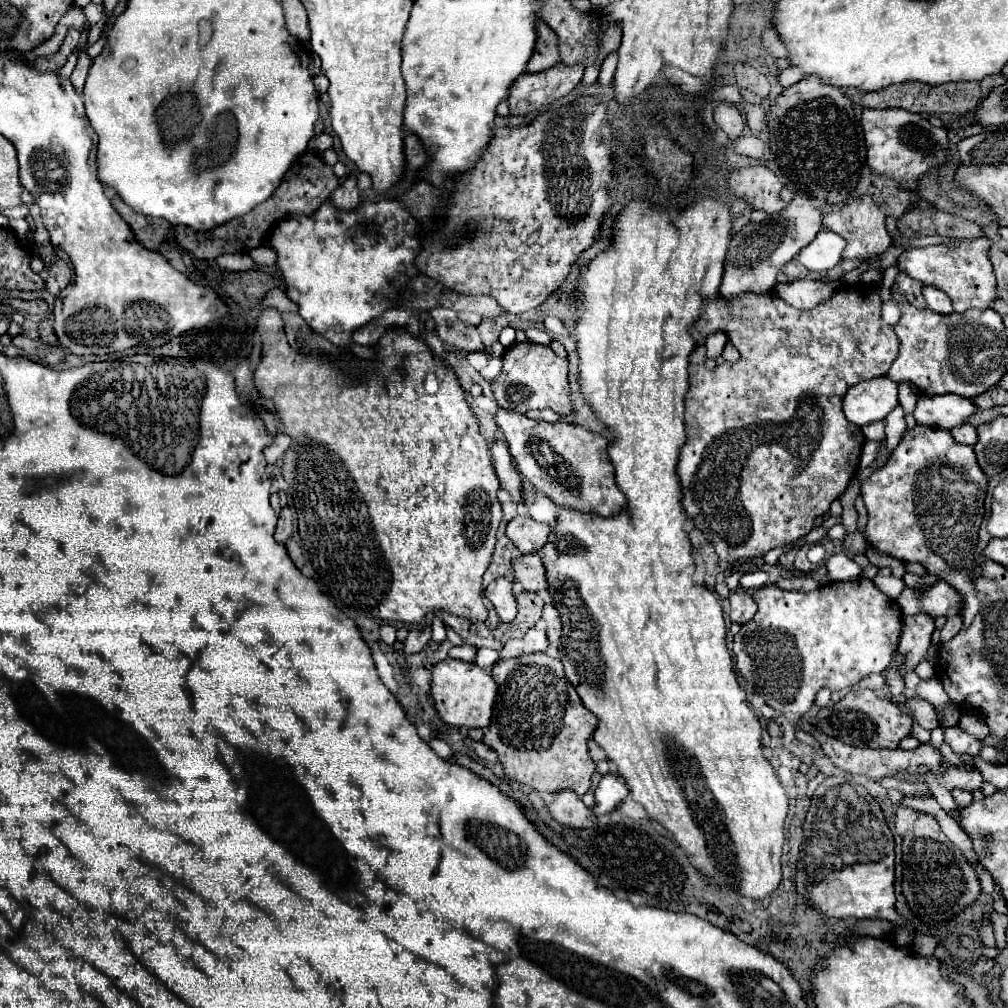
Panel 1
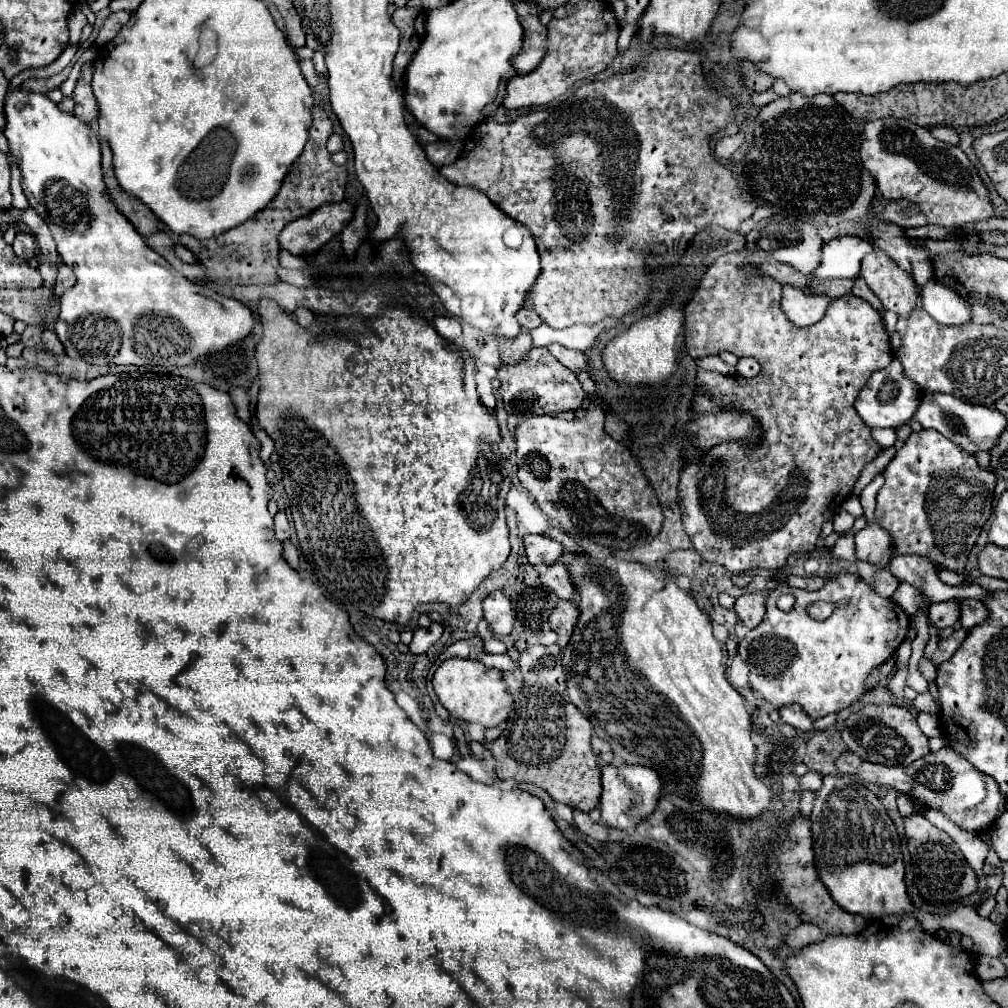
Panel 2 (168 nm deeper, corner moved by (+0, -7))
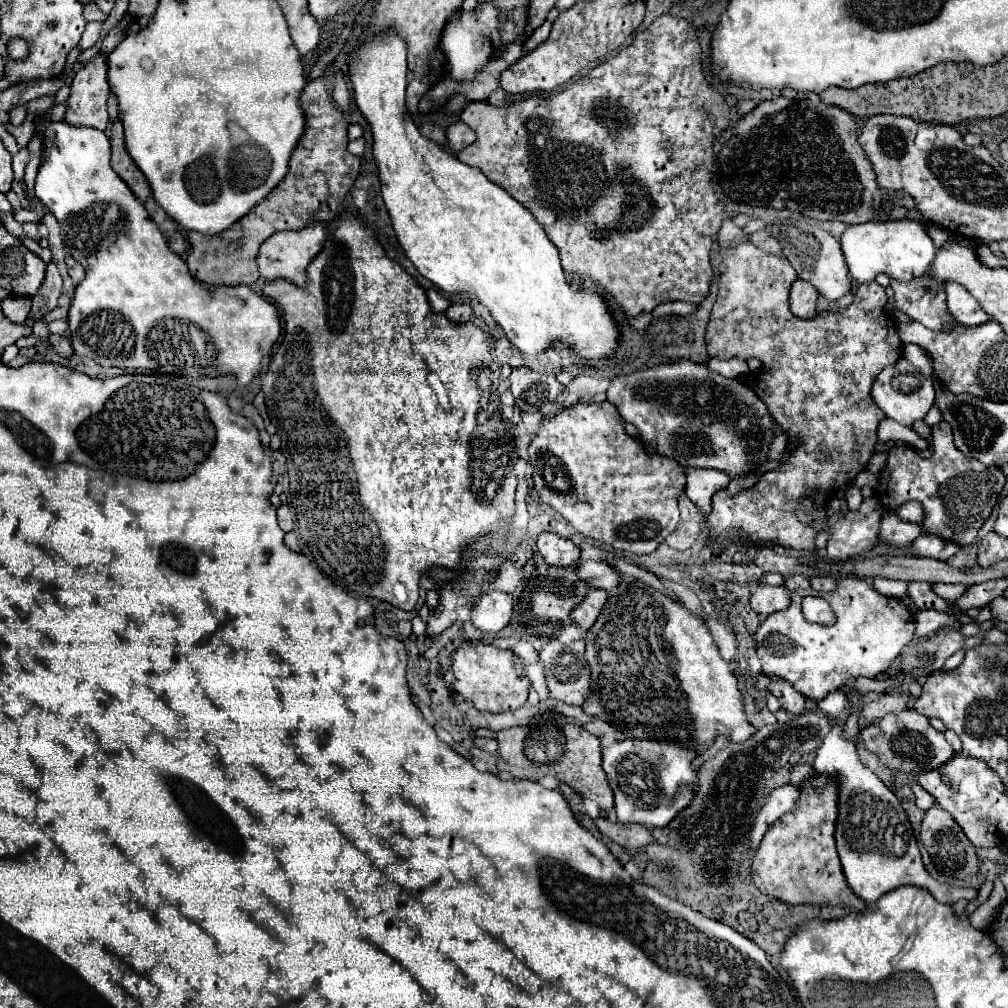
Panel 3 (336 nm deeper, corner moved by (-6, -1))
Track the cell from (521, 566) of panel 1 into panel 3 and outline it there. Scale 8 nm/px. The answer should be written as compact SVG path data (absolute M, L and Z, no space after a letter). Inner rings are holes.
M578 561L574 571L588 587L614 591L618 587L618 573L606 561Z

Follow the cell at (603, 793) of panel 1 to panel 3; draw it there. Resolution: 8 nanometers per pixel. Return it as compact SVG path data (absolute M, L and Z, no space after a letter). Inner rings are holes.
M618 741L610 747L602 749L604 771L608 775L610 787L614 791L614 809L620 823L640 823L646 827L662 827L676 817L684 805L692 799L692 785L696 783L696 771L692 769L692 761L696 757L694 749L684 749L676 743L658 743L658 741Z

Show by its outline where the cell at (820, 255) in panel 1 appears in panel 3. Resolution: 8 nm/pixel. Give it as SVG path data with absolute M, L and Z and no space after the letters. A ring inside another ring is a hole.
M912 219L902 221L870 221L862 225L848 225L840 239L842 253L850 271L850 277L858 283L870 283L878 273L886 273L898 281L910 281L928 271L936 247L924 231L924 225Z

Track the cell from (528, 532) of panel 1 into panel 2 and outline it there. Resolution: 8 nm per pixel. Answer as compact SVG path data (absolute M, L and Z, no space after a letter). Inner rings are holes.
M526 535L524 545L526 545L528 561L534 567L554 565L558 561L558 557L562 555L562 545L546 535Z

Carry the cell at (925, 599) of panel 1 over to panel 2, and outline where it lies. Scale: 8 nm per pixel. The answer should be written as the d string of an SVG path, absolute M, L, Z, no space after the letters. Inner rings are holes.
M964 599L962 601L960 623L964 629L972 629L972 627L980 625L986 617L988 617L988 609L982 601L978 601L978 599Z

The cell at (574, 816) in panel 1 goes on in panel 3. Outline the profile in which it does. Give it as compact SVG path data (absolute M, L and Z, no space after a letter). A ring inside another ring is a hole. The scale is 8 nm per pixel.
M604 817L594 819L594 823L602 835L610 837L614 843L626 849L640 849L640 845L648 845L648 841L654 841L650 829L638 823L612 823Z

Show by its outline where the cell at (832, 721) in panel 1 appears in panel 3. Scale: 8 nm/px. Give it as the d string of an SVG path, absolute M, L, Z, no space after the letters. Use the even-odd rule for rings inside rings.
M914 709L884 715L876 723L864 727L860 731L860 737L866 745L866 749L872 751L874 755L878 755L878 759L886 767L900 769L900 771L906 771L906 773L936 769L936 767L944 765L944 761L948 761L954 755L954 749L944 739L944 735L940 731L932 729L930 723L928 723L928 717L920 715Z

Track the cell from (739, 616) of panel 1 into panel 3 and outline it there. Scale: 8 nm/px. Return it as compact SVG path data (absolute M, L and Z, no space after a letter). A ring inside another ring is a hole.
M758 585L756 591L750 595L750 607L758 615L770 615L788 607L790 591L786 587L772 587L772 585Z

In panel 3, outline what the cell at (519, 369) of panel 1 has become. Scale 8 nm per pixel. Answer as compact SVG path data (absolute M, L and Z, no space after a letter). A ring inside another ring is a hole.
M516 367L510 373L510 391L516 399L516 405L522 411L538 411L542 405L556 401L564 393L564 385L556 379L554 373L540 373L528 367Z

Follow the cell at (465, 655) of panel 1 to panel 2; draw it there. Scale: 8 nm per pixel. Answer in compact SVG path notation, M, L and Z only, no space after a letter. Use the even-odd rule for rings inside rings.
M482 655L480 661L486 667L494 667L500 671L518 671L518 665L510 659L510 655Z

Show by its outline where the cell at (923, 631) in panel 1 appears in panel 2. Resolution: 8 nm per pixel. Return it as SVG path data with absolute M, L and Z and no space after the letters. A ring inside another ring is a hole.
M950 599L942 603L932 603L928 613L930 613L930 623L934 623L938 629L952 627L958 621L958 611L960 611L962 599Z

